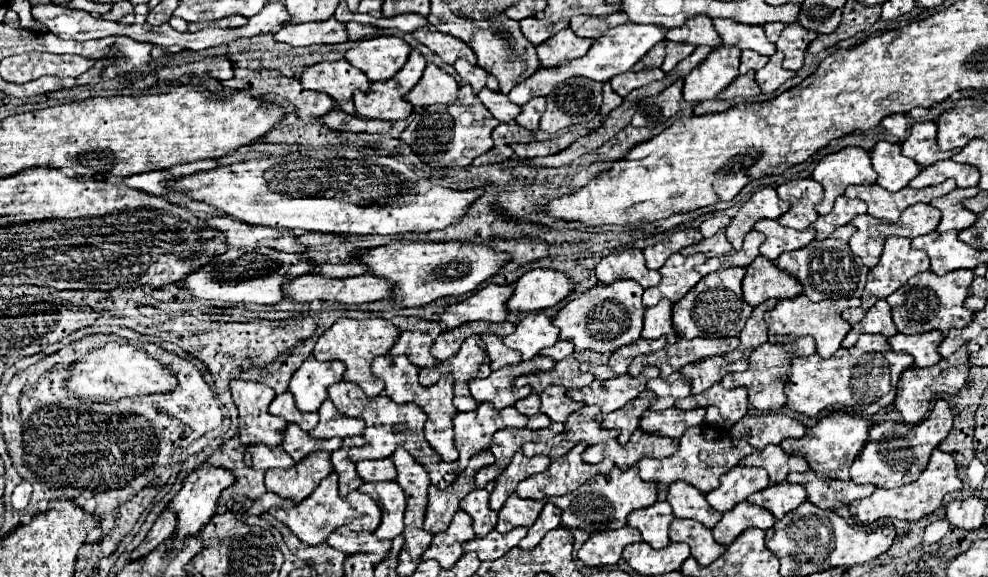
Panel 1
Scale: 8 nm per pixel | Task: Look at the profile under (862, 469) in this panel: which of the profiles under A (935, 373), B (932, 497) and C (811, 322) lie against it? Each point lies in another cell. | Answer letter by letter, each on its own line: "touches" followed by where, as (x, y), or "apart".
A: touches (926, 414)
B: touches (914, 479)
C: apart

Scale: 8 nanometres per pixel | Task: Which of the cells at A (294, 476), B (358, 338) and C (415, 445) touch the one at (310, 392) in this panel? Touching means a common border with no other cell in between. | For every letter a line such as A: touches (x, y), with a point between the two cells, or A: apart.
A: apart
B: touches (332, 360)
C: touches (331, 385)

